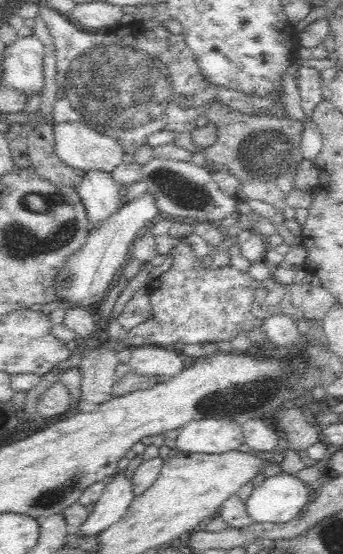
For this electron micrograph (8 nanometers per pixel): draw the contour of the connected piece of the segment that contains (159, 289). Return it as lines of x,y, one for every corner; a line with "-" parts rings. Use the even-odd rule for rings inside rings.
179,243
170,252
173,265
149,284
151,315
147,321
129,331
128,347
178,348
201,342
231,342
243,331
261,329
263,321
250,313
257,280
230,265
218,269
205,267
193,248
186,243

